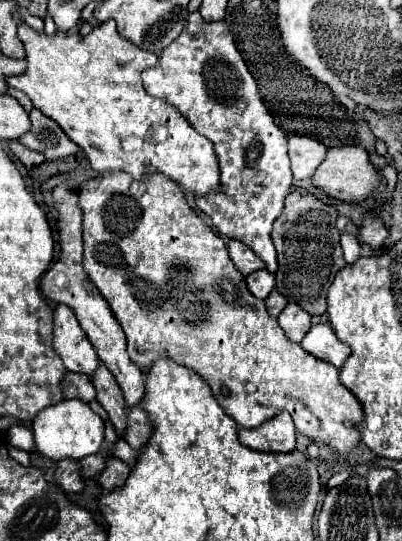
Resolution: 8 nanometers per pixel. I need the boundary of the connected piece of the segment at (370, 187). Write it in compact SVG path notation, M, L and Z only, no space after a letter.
M361 146L331 148L327 154L327 160L323 162L323 168L319 168L319 172L315 172L315 176L313 176L313 184L317 188L321 188L323 192L327 192L333 198L339 198L339 200L351 202L351 204L357 204L357 202L373 196L379 188L379 182L381 182L381 174L369 160L365 148L361 148Z

